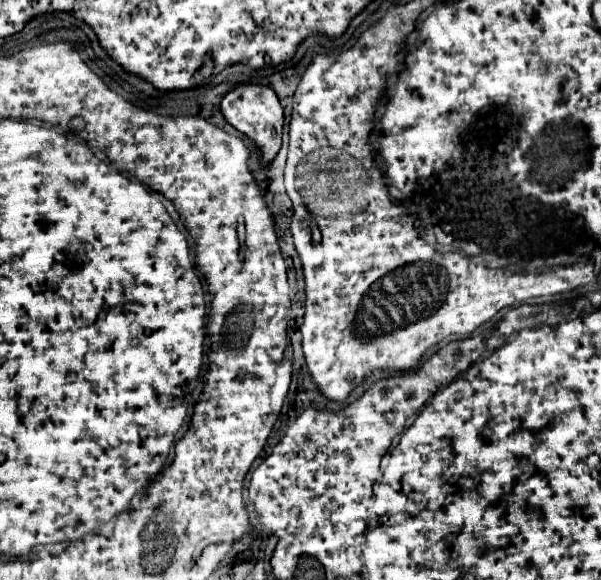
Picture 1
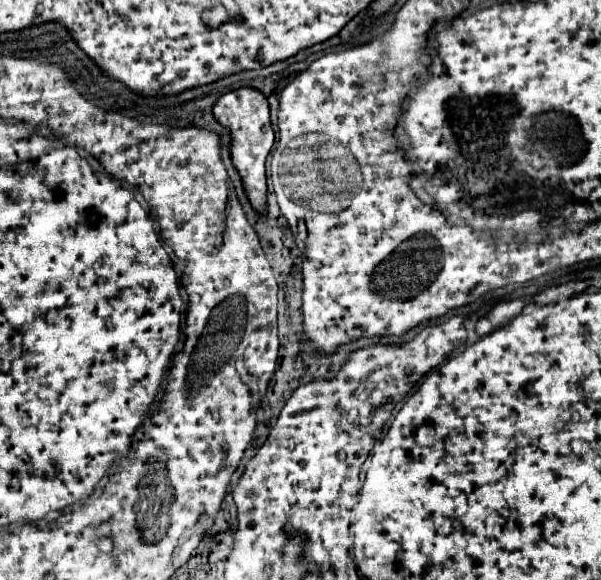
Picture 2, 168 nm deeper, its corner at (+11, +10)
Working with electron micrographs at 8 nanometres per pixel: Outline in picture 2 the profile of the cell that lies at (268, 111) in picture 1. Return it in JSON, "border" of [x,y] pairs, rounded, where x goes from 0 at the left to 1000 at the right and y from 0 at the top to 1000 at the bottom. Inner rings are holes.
{"border":[[[403,150],[393,157],[383,157],[369,164],[356,178],[356,202],[383,222],[386,229],[386,281],[396,291],[406,326],[413,333],[416,350],[429,364],[443,364],[443,295],[439,295],[439,278],[456,250],[456,226],[449,216],[449,188],[446,188],[446,171],[439,160],[419,150]]]}

